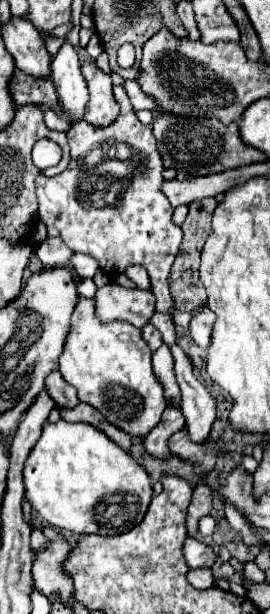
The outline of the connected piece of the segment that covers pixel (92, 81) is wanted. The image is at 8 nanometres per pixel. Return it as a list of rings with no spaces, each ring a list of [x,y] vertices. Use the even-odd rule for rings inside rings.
[[[91,61],[81,63],[81,73],[83,73],[83,77],[87,81],[87,87],[89,87],[89,93],[91,93],[91,99],[87,103],[85,121],[95,125],[95,127],[107,127],[119,115],[119,105],[113,97],[111,77],[105,75]]]

